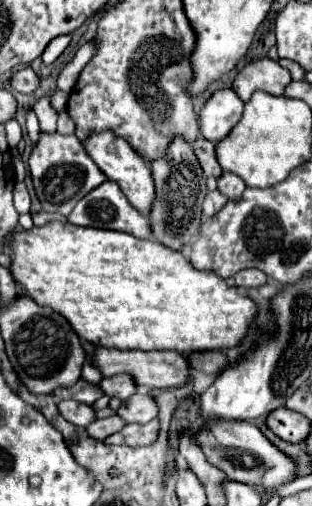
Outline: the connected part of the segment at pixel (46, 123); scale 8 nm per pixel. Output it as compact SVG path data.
M45 95L41 99L37 99L37 103L33 105L33 111L37 113L37 119L39 119L39 125L41 129L45 131L55 131L57 129L57 111L51 107L51 99Z

